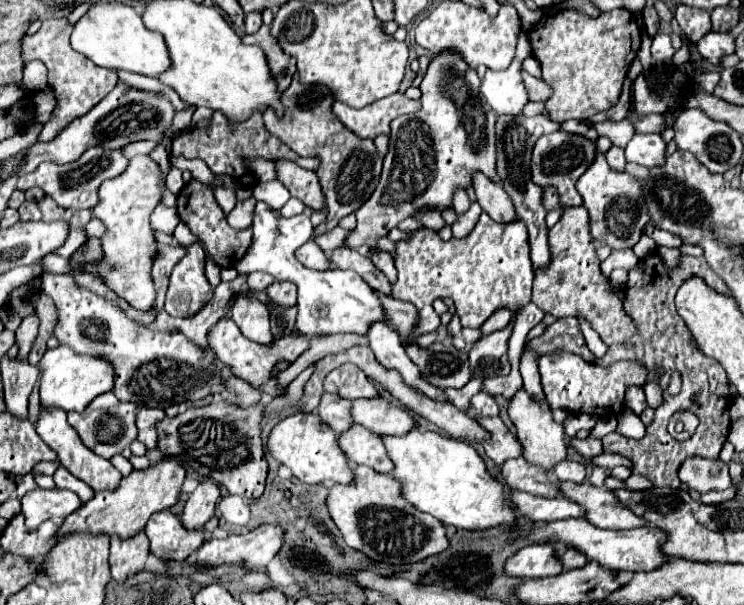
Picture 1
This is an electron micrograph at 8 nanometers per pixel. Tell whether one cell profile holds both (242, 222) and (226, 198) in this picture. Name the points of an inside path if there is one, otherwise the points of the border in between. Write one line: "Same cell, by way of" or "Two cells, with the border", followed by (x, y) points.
Two cells, with the border (226, 215), (229, 215), (233, 211), (233, 208), (235, 208), (236, 203), (238, 202)

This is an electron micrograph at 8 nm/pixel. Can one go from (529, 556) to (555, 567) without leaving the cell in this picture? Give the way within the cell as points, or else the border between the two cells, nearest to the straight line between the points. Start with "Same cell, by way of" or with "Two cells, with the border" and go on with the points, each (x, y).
Same cell, by way of (536, 556), (540, 568)

